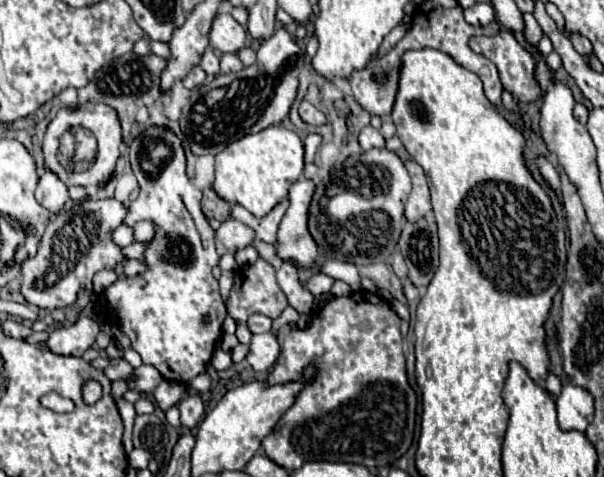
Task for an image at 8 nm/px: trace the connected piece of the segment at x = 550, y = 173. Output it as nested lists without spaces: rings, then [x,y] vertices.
[[[540,156],[540,158],[536,158],[534,160],[534,164],[536,164],[536,168],[538,168],[538,172],[540,172],[540,176],[542,176],[542,180],[556,192],[556,196],[558,196],[558,200],[562,202],[562,192],[560,192],[560,176],[558,176],[558,172],[556,172],[556,168],[554,168],[554,164],[550,164],[550,160],[546,158],[546,156]]]

